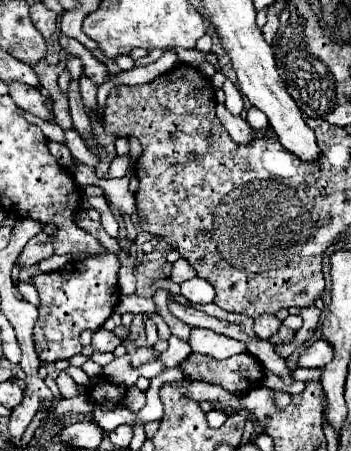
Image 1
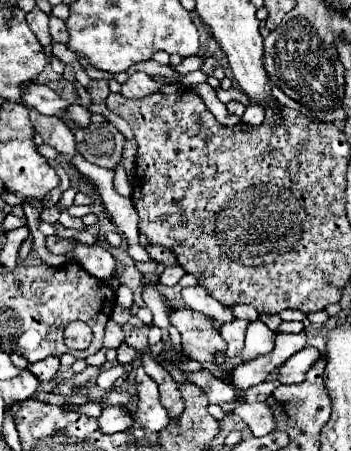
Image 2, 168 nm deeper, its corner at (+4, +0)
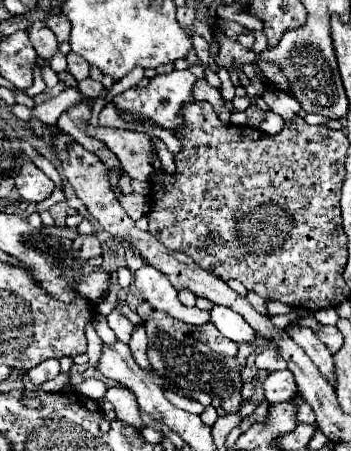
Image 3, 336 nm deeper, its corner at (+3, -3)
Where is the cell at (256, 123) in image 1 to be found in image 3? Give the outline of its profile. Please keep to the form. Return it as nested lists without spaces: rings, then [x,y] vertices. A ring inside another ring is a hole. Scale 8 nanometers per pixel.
[[[268,111],[268,113],[266,113],[266,121],[262,121],[260,129],[262,129],[264,133],[274,133],[274,135],[278,135],[278,133],[282,131],[282,125],[284,125],[284,119],[282,119],[280,115]]]

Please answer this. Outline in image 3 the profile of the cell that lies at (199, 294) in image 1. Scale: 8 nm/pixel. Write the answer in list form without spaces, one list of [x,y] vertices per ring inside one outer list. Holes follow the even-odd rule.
[[[216,305],[212,311],[210,311],[210,317],[212,317],[212,323],[218,327],[218,331],[232,339],[234,343],[254,343],[256,341],[256,331],[252,331],[252,327],[240,319],[240,315],[236,315],[232,309],[228,307],[222,307],[222,305]]]

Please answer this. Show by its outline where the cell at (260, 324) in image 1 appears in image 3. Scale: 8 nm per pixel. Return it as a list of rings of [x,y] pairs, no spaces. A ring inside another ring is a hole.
[[[266,349],[266,351],[262,351],[262,353],[256,357],[256,367],[272,373],[272,371],[282,371],[282,369],[286,369],[286,361],[278,355],[276,349]]]

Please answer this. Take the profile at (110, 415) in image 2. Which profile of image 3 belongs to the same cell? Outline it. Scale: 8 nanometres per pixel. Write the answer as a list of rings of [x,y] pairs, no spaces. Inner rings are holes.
[[[112,387],[112,389],[108,389],[106,399],[114,405],[114,411],[116,411],[116,415],[118,415],[120,421],[124,421],[126,425],[136,427],[136,429],[140,429],[144,425],[142,417],[140,417],[138,403],[136,403],[136,397],[132,395],[130,389]]]

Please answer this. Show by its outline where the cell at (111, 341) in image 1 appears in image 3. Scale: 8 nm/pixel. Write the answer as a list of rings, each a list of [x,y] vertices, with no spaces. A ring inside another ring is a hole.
[[[112,311],[112,313],[108,315],[108,325],[110,325],[110,329],[116,333],[118,341],[122,341],[122,343],[128,343],[128,341],[130,341],[130,333],[132,333],[134,325],[132,325],[120,311]]]

